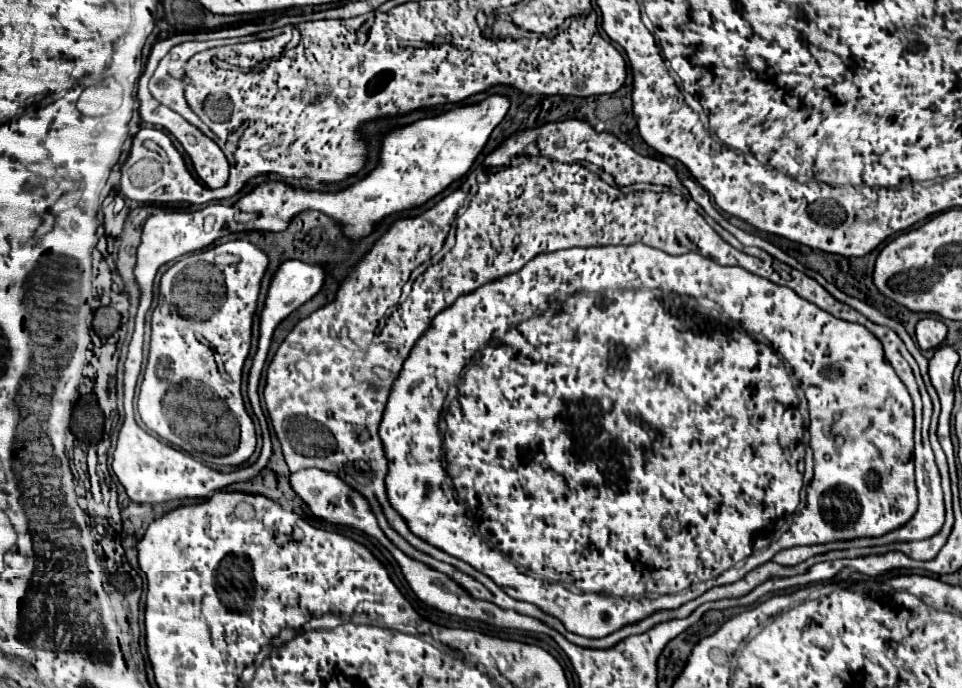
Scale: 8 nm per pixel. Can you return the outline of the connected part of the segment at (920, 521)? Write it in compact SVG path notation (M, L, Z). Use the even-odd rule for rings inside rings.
M928 442L928 458L922 456L922 446L918 444L916 448L916 486L918 486L918 496L920 496L920 506L918 506L914 518L902 526L900 530L894 530L890 534L892 542L916 542L916 540L926 540L930 536L934 536L942 524L944 524L944 502L942 502L942 488L940 488L940 474L934 462L934 454Z

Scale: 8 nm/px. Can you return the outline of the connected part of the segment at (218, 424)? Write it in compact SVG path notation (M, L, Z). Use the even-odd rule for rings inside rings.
M232 240L212 250L184 256L176 266L166 270L168 274L164 274L160 282L160 294L164 298L152 314L150 358L140 386L138 412L148 430L152 430L156 436L164 438L166 442L178 446L180 450L192 454L194 458L206 464L240 466L254 454L254 448L256 448L256 428L244 408L242 394L240 394L240 384L242 384L240 380L242 380L242 366L250 354L252 318L256 312L260 284L268 268L268 262L270 262L268 256L248 240ZM190 272L194 272L192 276L200 276L198 284L190 282ZM230 410L232 414L236 414L236 420L240 422L240 442L236 444L234 444L236 432L230 432Z

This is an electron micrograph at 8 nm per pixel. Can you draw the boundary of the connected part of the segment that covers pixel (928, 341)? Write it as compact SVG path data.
M922 318L916 322L916 344L920 350L938 348L946 338L946 324L938 318Z

